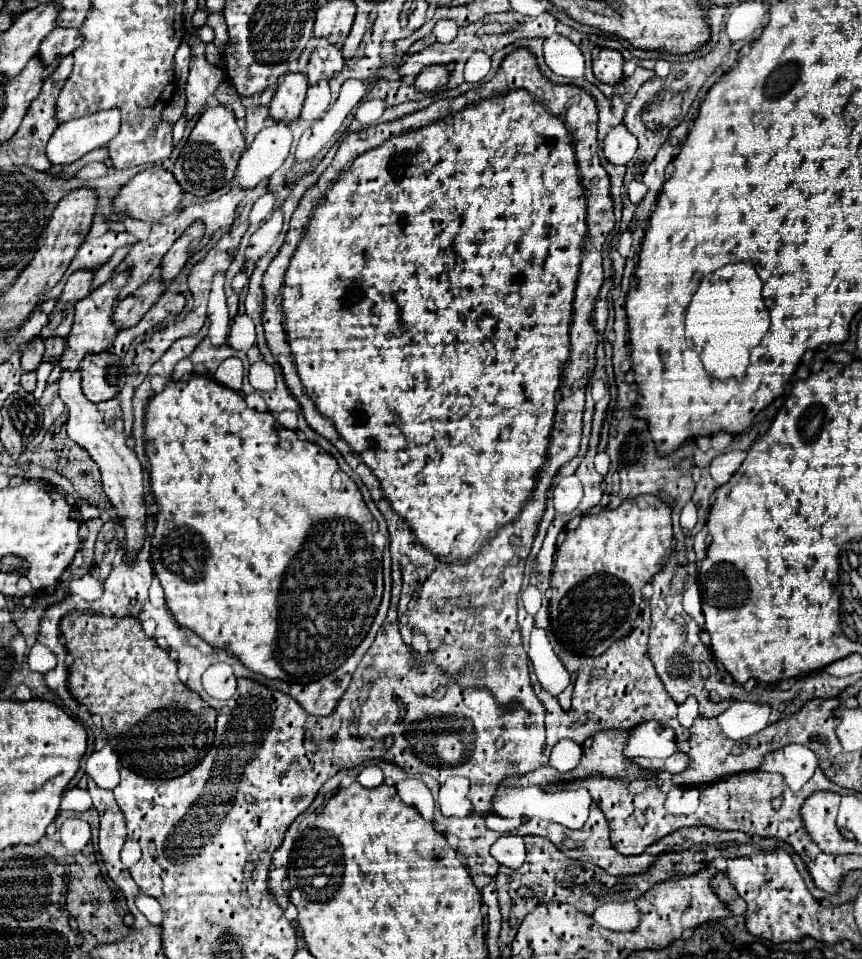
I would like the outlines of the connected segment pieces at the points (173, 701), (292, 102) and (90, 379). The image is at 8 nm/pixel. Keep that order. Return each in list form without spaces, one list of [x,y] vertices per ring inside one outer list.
[[[72,612],[62,620],[60,630],[68,642],[66,648],[74,658],[68,678],[70,692],[80,704],[88,706],[90,714],[102,716],[108,744],[114,748],[124,768],[134,770],[144,778],[178,778],[202,762],[214,742],[216,710],[178,680],[176,662],[156,644],[156,640],[142,632],[136,618]]]
[[[286,74],[270,102],[270,118],[276,122],[296,120],[302,110],[306,88],[308,82],[304,74]]]
[[[110,352],[88,354],[80,362],[80,374],[84,396],[94,404],[116,398],[126,382],[124,366]]]

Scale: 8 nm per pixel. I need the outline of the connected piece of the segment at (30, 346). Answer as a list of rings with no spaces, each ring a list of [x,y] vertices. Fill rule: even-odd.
[[[34,338],[32,342],[26,344],[24,354],[22,354],[22,370],[30,372],[30,370],[38,370],[40,362],[44,358],[44,340],[42,338]]]

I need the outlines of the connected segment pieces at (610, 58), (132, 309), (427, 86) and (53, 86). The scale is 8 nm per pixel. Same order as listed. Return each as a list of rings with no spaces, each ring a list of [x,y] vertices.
[[[600,48],[598,56],[592,60],[594,76],[610,86],[614,86],[622,80],[622,66],[624,66],[622,54],[612,48]]]
[[[148,280],[134,294],[130,294],[122,302],[118,302],[118,306],[112,314],[112,322],[116,324],[116,328],[122,330],[122,328],[136,326],[142,320],[142,316],[154,306],[154,302],[162,294],[162,290],[164,290],[162,280]]]
[[[428,66],[418,74],[414,86],[418,90],[432,92],[432,90],[444,88],[448,84],[448,76],[450,76],[450,70],[446,66]]]
[[[66,56],[66,58],[62,58],[62,62],[60,62],[60,66],[56,68],[56,72],[42,84],[42,90],[40,90],[38,98],[32,102],[32,106],[28,108],[26,118],[22,120],[18,132],[16,132],[14,138],[10,138],[10,142],[8,142],[8,156],[12,158],[14,164],[32,166],[32,168],[36,168],[38,172],[46,172],[46,170],[52,166],[52,164],[48,162],[48,158],[46,158],[44,148],[46,148],[48,138],[50,138],[50,136],[54,134],[54,130],[58,128],[58,122],[56,122],[56,98],[58,98],[58,94],[60,94],[64,82],[68,80],[70,72],[72,72],[72,56]]]

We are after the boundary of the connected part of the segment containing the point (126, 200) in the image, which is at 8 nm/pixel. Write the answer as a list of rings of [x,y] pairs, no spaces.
[[[160,164],[148,166],[146,170],[138,172],[122,190],[118,190],[118,194],[114,196],[112,208],[116,214],[124,216],[124,218],[136,218],[142,222],[160,222],[162,218],[170,216],[172,212],[176,212],[176,206],[180,204],[184,192],[178,186],[178,182],[174,180],[174,176],[164,170]]]

